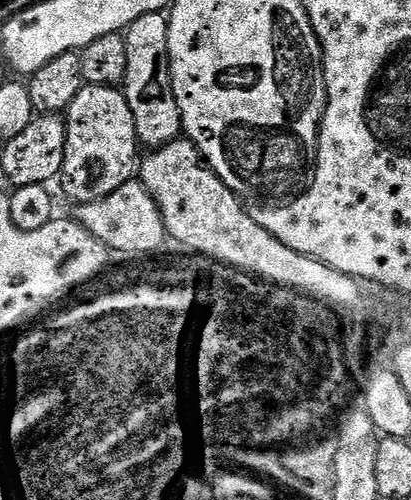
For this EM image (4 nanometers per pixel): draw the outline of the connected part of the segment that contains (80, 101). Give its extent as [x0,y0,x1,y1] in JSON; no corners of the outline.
[59,85,140,204]

